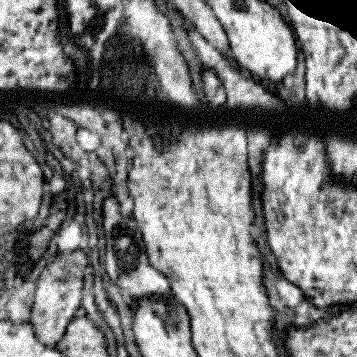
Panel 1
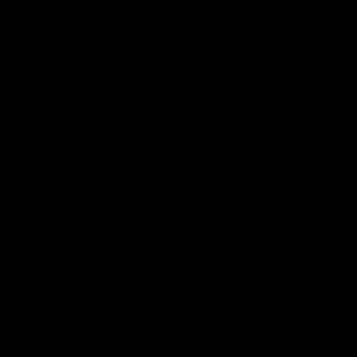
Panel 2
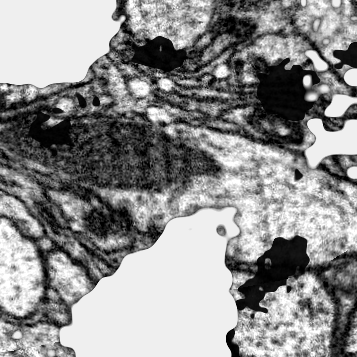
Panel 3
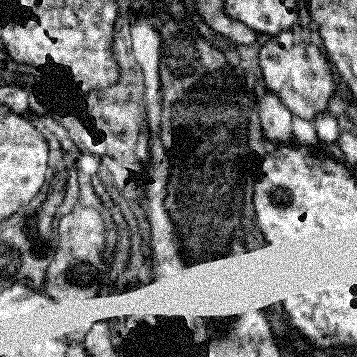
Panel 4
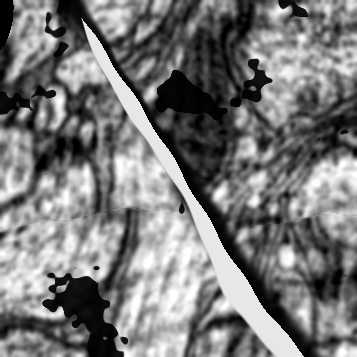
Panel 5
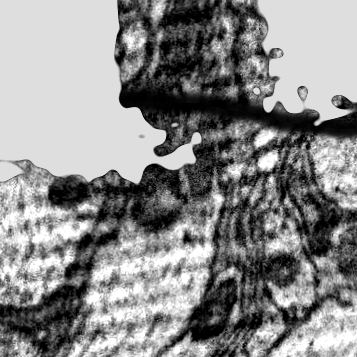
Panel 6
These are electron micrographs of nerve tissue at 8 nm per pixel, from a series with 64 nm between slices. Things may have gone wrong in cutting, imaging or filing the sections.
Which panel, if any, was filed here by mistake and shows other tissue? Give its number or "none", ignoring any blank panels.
none

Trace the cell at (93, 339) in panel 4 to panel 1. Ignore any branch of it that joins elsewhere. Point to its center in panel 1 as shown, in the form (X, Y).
(80, 342)

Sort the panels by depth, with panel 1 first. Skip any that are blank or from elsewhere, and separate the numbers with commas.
1, 5, 3, 6, 4

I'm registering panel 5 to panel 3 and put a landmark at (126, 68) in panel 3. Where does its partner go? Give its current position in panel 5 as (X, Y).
(277, 160)

